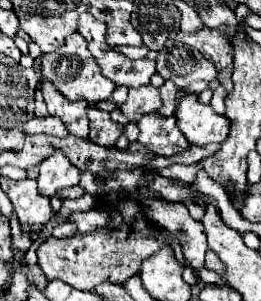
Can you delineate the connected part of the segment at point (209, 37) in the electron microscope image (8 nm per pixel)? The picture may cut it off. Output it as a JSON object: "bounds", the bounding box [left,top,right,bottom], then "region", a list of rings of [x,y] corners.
{"bounds":[170,25,232,93],"region":[[[206,25],[194,33],[184,33],[184,31],[170,33],[170,39],[186,43],[190,47],[196,47],[206,59],[210,59],[218,71],[218,81],[230,93],[230,87],[232,87],[232,79],[230,79],[230,75],[232,75],[232,43],[228,39],[224,39],[218,31],[214,31]]]}

